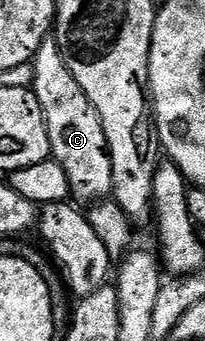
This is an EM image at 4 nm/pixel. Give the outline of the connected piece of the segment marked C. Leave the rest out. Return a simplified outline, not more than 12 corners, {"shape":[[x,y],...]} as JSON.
{"shape":[[56,39],[31,63],[72,199],[113,190],[107,134]]}

